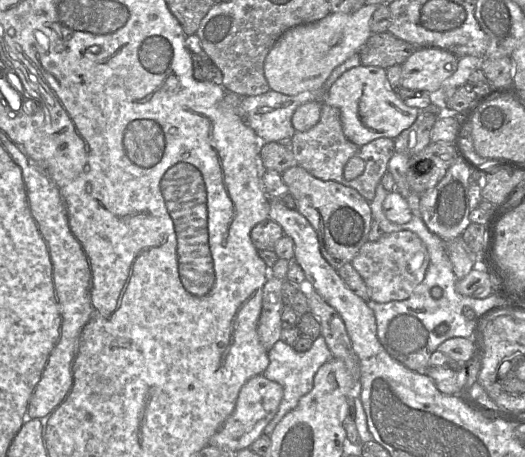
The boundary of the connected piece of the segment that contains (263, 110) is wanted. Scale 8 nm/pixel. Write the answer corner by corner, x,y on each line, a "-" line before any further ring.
355,53
331,72
320,92
304,91
297,95
285,95
270,89
261,95
242,97
239,105
239,114
244,122
253,129
262,143
289,142
296,132
291,121
296,108
309,101
324,101
329,88
338,77
345,71
359,65
361,65
360,57
358,53

